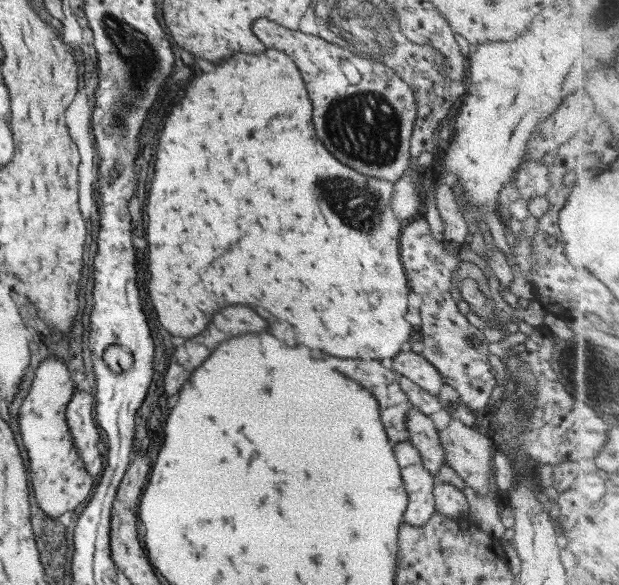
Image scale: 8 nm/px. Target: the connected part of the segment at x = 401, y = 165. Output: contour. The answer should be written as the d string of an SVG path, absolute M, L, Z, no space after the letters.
M257 19L253 33L266 49L283 51L299 68L313 103L317 137L327 151L363 175L397 181L410 163L410 139L417 117L416 97L409 85L381 63L361 59L320 36L279 27L269 19Z

